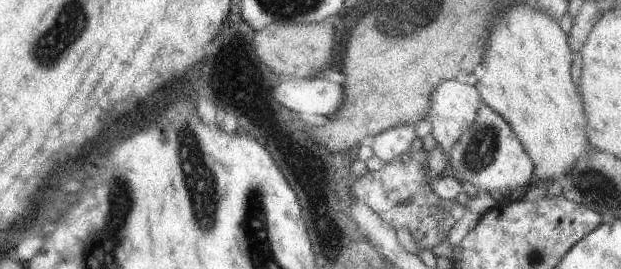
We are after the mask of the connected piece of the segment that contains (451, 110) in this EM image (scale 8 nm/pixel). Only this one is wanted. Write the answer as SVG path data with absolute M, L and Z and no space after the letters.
M456 80L440 82L428 96L427 120L430 123L429 136L438 144L442 153L447 155L452 144L469 128L482 102L478 100L476 90Z

